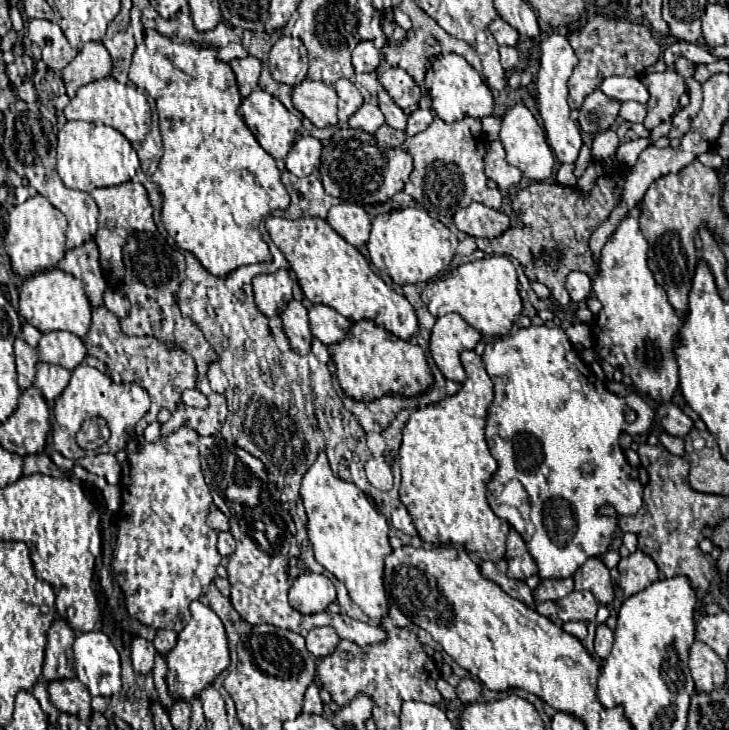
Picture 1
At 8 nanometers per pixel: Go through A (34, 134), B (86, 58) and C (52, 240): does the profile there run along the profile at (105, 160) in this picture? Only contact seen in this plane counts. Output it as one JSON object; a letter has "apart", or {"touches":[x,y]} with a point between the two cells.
{"A":{"touches":[58,173]},"B":"apart","C":"apart"}

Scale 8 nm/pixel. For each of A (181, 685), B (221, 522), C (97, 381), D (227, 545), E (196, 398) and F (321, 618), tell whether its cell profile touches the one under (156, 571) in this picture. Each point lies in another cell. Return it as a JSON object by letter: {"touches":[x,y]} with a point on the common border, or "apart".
{"A":{"touches":[190,616]},"B":{"touches":[208,523]},"C":{"touches":[129,440]},"D":{"touches":[217,547]},"E":"apart","F":{"touches":[202,471]}}

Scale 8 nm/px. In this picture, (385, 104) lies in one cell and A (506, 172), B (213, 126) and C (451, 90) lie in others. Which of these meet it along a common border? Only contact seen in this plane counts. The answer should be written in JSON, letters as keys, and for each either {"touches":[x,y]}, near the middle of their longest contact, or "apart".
{"A":"apart","B":"apart","C":"apart"}

